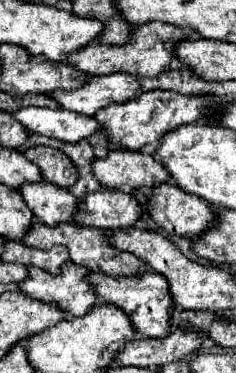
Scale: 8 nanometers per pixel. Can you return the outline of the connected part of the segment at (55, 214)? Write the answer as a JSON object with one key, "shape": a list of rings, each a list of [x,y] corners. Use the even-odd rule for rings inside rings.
{"shape":[[[21,184],[17,190],[23,196],[25,204],[33,210],[33,216],[43,224],[55,226],[59,222],[69,222],[77,210],[77,198],[55,184]]]}

